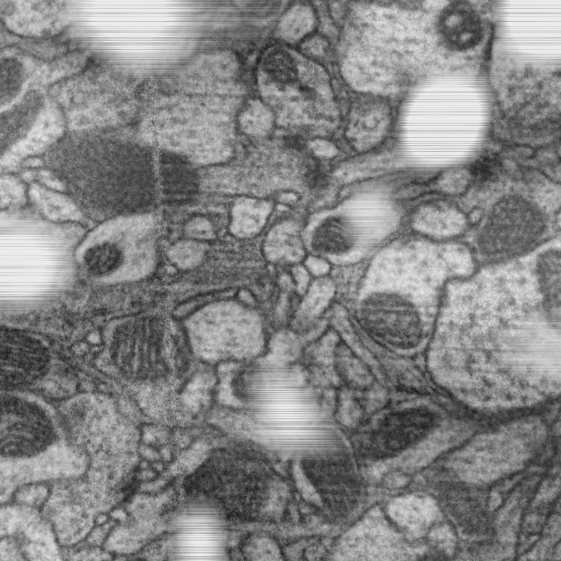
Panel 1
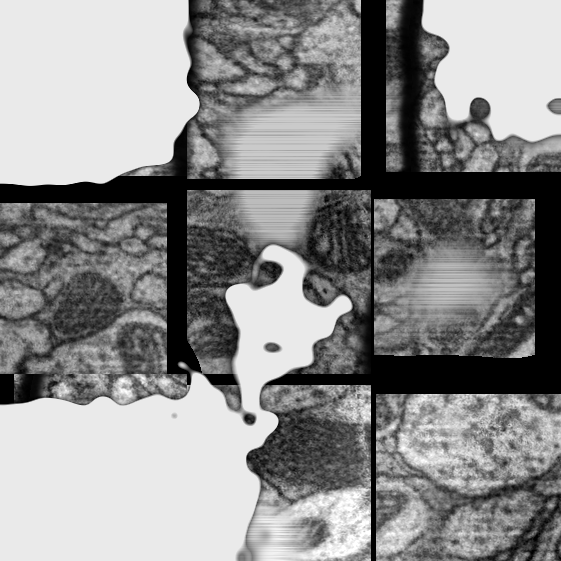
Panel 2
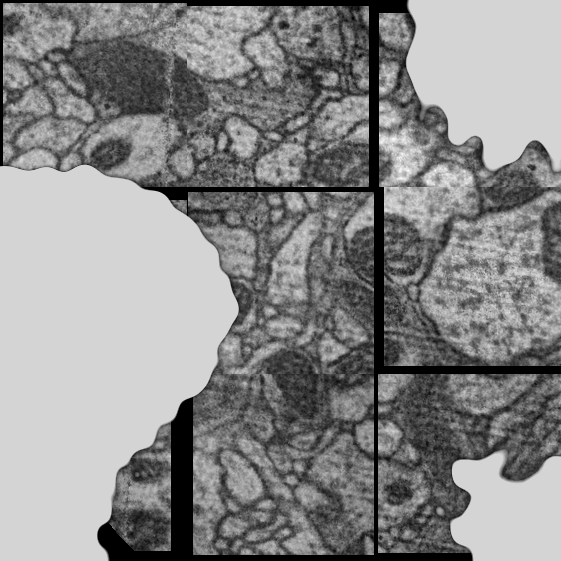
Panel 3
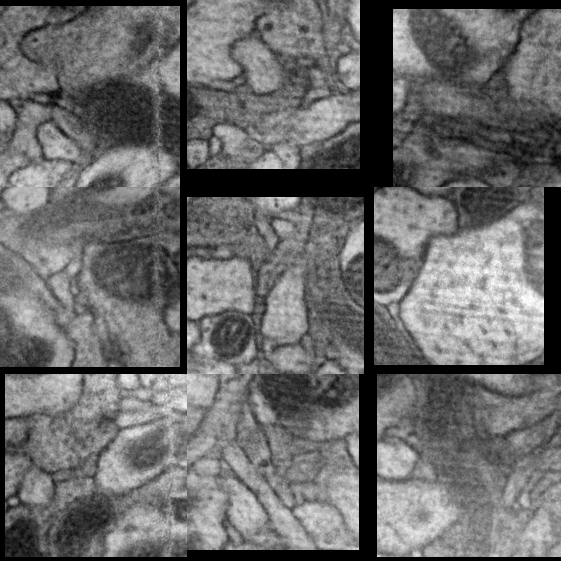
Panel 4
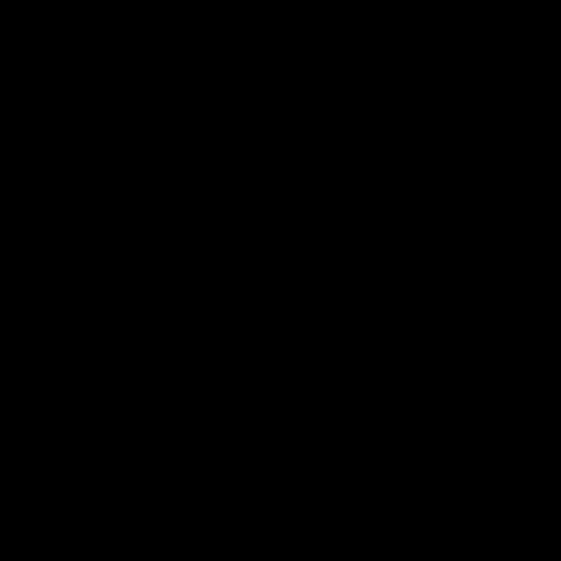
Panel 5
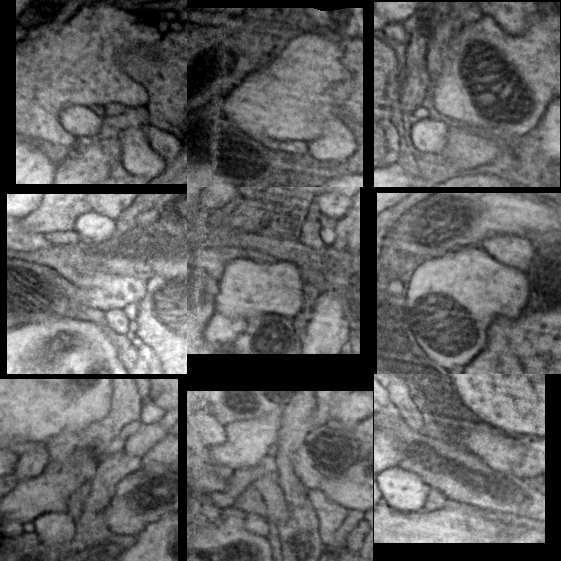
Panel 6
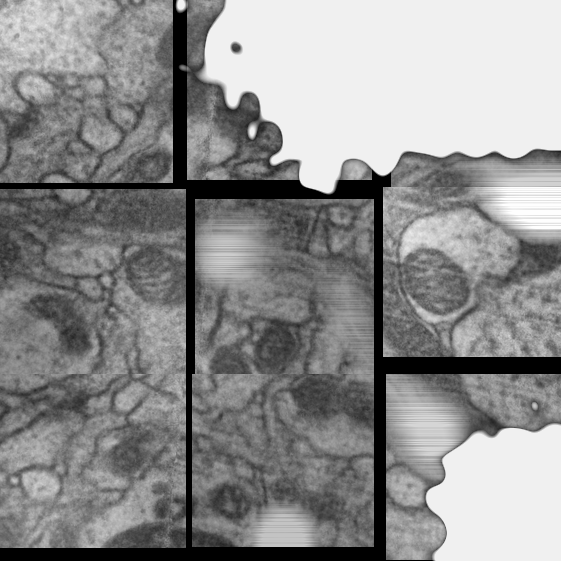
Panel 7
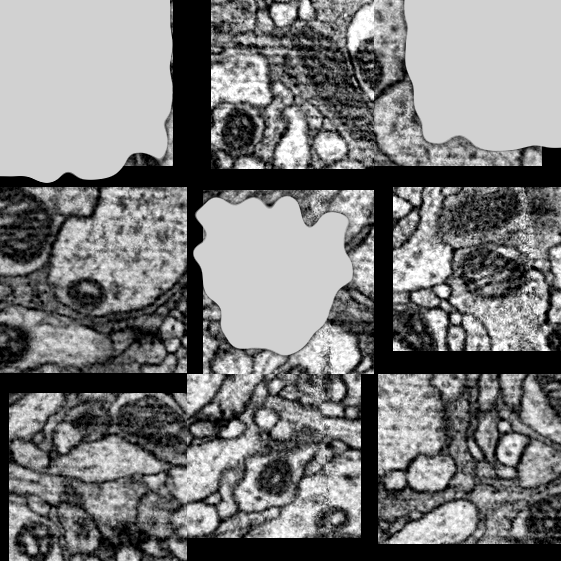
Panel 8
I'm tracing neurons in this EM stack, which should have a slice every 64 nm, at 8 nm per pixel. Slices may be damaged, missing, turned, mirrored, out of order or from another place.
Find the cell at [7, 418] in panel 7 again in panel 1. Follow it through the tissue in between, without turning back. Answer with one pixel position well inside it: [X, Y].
[35, 494]

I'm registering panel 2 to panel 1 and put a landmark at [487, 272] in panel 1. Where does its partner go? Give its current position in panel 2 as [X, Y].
[66, 347]

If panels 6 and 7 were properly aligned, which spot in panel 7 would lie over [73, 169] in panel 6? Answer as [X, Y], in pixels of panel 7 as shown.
[29, 139]

